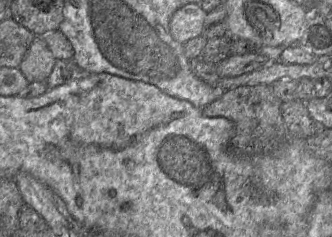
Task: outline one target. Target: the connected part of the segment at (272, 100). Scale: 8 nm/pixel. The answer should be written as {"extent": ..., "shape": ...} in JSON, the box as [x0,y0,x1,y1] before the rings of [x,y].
{"extent":[201,85,291,155],"shape":[[[271,85],[241,86],[225,92],[201,110],[206,117],[223,117],[233,123],[234,135],[230,142],[233,152],[240,155],[269,155],[291,138],[282,117],[281,103]]]}

